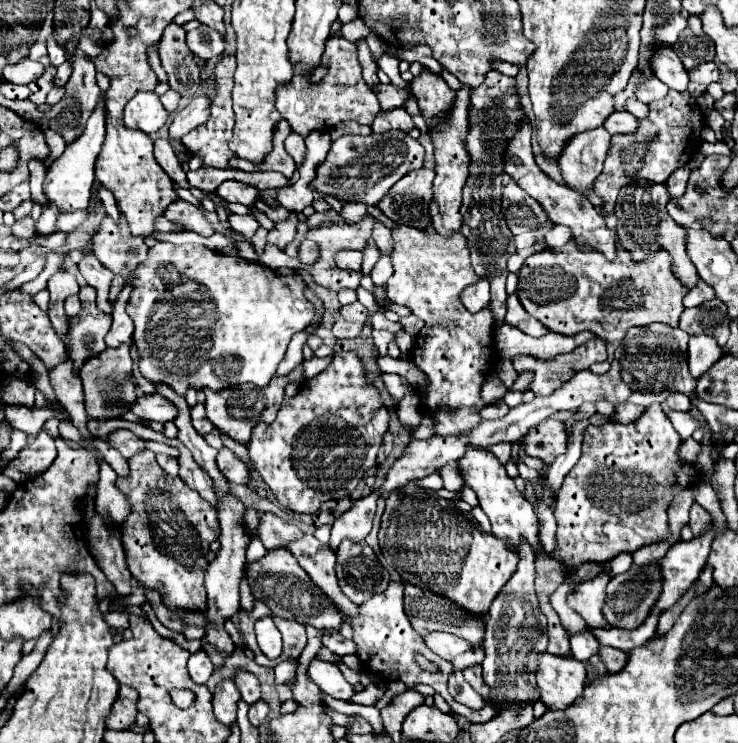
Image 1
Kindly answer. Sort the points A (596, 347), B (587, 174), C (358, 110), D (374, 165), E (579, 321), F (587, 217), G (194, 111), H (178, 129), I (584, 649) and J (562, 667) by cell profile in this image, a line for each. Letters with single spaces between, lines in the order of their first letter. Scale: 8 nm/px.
A
B
C
D
E
F
G H
I
J

